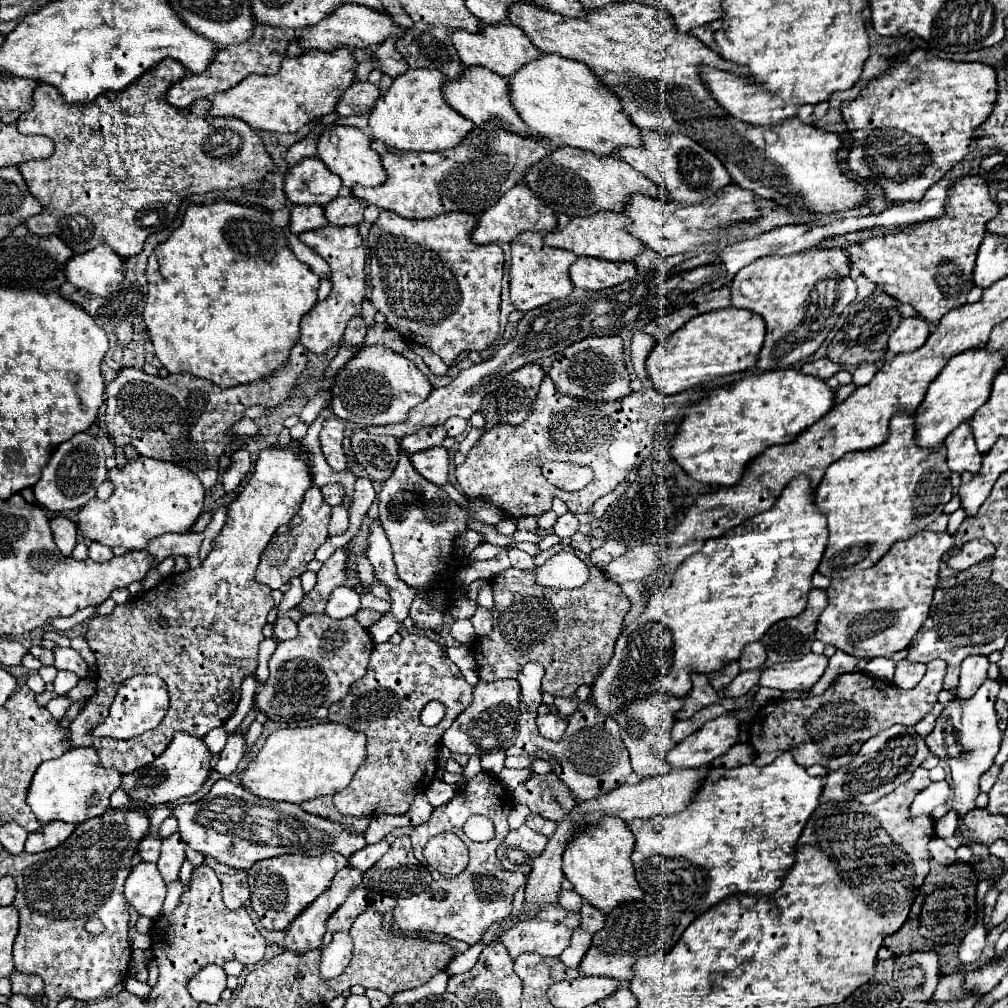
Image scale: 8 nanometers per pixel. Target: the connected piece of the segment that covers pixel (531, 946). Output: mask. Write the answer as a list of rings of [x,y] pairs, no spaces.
[[[555,902],[555,904],[549,904],[549,906],[541,908],[535,918],[521,920],[517,926],[513,926],[513,930],[507,930],[499,938],[499,942],[509,950],[511,958],[517,958],[525,952],[535,952],[535,954],[541,954],[541,956],[559,956],[569,946],[573,928],[577,928],[579,924],[581,924],[581,912],[565,910]]]

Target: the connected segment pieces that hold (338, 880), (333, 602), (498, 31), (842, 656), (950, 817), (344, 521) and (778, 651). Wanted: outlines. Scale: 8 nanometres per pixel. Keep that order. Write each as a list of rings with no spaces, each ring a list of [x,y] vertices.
[[[343,868],[335,874],[333,886],[309,906],[309,910],[303,910],[293,924],[289,926],[285,934],[283,946],[291,952],[307,952],[321,948],[321,940],[325,934],[325,922],[331,918],[331,914],[345,902],[349,896],[349,890],[357,888],[363,880],[361,870],[355,868]]]
[[[341,586],[341,588],[333,590],[333,594],[327,602],[325,614],[329,614],[331,618],[347,618],[347,616],[355,616],[359,608],[361,608],[359,594],[353,588]]]
[[[505,22],[501,26],[485,26],[481,34],[469,34],[465,30],[453,32],[451,42],[465,66],[485,66],[503,78],[511,78],[521,66],[541,58],[541,50],[535,48],[525,32],[511,22]]]
[[[837,650],[837,652],[831,656],[831,660],[829,660],[825,672],[823,672],[823,676],[821,676],[821,678],[817,680],[817,684],[811,688],[811,696],[823,694],[823,692],[829,688],[829,684],[831,684],[837,676],[841,676],[841,674],[861,672],[861,670],[865,668],[865,664],[867,664],[867,660],[863,660],[863,658],[853,658],[853,656]]]
[[[951,810],[947,816],[943,816],[941,820],[937,820],[935,834],[939,838],[951,838],[955,834],[955,826],[957,826],[957,814]]]
[[[343,504],[335,506],[331,510],[331,518],[328,526],[328,536],[337,536],[337,534],[343,534],[349,526],[349,514],[347,514],[347,508]]]
[[[811,590],[809,602],[803,614],[781,620],[775,626],[771,626],[765,636],[761,638],[765,650],[767,650],[767,666],[775,662],[789,662],[803,658],[807,652],[811,652],[811,642],[815,634],[815,624],[827,606],[827,594],[825,590]]]

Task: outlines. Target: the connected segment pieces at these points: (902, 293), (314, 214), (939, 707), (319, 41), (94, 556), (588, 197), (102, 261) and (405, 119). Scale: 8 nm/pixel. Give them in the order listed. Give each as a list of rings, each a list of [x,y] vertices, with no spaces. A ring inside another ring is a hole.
[[[961,176],[957,184],[951,188],[949,196],[949,206],[947,212],[941,218],[919,222],[911,228],[905,228],[899,234],[887,234],[879,238],[869,238],[865,242],[849,246],[851,254],[851,264],[865,274],[871,282],[879,284],[887,294],[897,298],[903,304],[911,304],[921,318],[925,318],[931,324],[939,324],[943,314],[949,310],[955,310],[959,306],[967,304],[967,294],[971,292],[973,284],[973,268],[975,268],[975,258],[979,244],[985,238],[985,226],[991,218],[999,214],[999,204],[995,204],[989,196],[989,186],[985,178],[981,176]]]
[[[313,204],[313,206],[293,206],[291,208],[291,222],[289,222],[289,232],[291,234],[301,234],[309,230],[323,228],[327,224],[327,218],[323,214],[323,208]]]
[[[937,702],[937,704],[935,704],[935,708],[933,708],[933,710],[931,710],[931,712],[929,712],[929,714],[927,714],[927,716],[925,716],[917,726],[915,726],[915,730],[917,730],[917,734],[919,734],[921,738],[925,738],[929,732],[933,732],[935,722],[937,722],[937,718],[941,716],[943,708],[945,708],[945,706],[943,706],[941,702]]]
[[[343,4],[339,10],[335,10],[327,18],[323,18],[317,26],[305,28],[303,34],[299,36],[299,46],[305,50],[315,48],[321,52],[323,50],[333,52],[339,46],[353,46],[353,48],[365,50],[365,48],[383,44],[391,36],[401,36],[401,34],[403,34],[403,28],[397,26],[387,12],[377,12],[377,10],[371,10],[361,4]]]
[[[91,542],[89,544],[89,558],[95,562],[107,562],[109,558],[113,558],[113,550],[101,542]]]
[[[559,148],[545,156],[539,164],[535,164],[525,174],[527,186],[541,198],[547,206],[551,206],[557,214],[569,214],[575,216],[593,216],[601,210],[607,212],[623,212],[629,198],[633,194],[645,194],[659,202],[669,202],[671,196],[665,188],[657,186],[649,178],[645,178],[641,172],[631,168],[627,162],[609,156],[609,158],[597,158],[585,150],[577,148]]]
[[[107,244],[73,256],[65,268],[67,282],[83,288],[95,296],[109,296],[119,288],[125,278],[125,260],[115,254]]]
[[[407,70],[397,76],[391,88],[379,96],[371,114],[369,128],[375,140],[385,142],[397,150],[423,150],[423,152],[439,152],[459,146],[463,138],[473,130],[473,122],[461,118],[447,100],[443,98],[443,86],[447,78],[437,70]]]

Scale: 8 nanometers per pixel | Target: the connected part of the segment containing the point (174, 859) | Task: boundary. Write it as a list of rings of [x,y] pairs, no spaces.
[[[161,846],[161,856],[157,866],[167,884],[179,876],[181,864],[183,864],[183,846]]]

